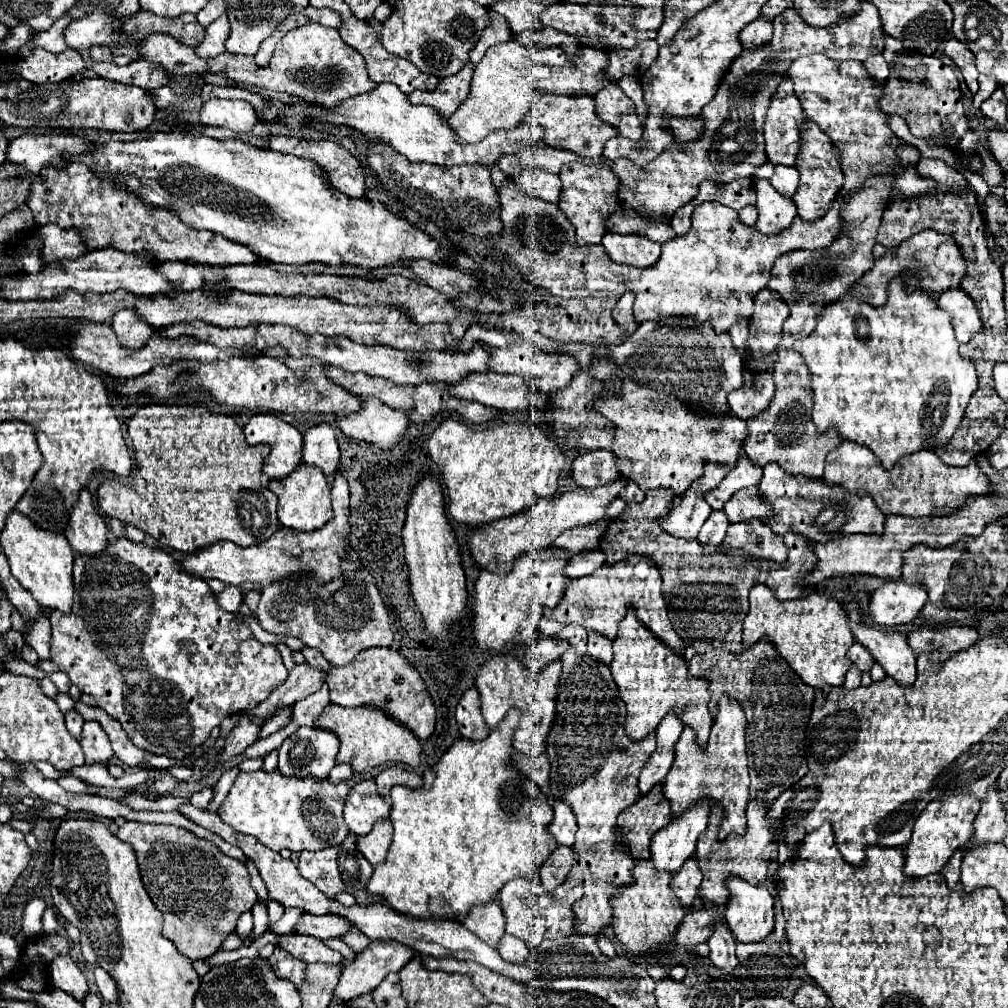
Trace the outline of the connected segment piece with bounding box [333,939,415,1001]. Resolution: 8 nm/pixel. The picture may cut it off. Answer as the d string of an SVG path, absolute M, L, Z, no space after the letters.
M371 941L353 963L349 963L339 979L333 997L339 1001L349 1001L363 993L373 991L383 977L393 971L401 971L401 967L411 961L415 949L397 943L397 941Z

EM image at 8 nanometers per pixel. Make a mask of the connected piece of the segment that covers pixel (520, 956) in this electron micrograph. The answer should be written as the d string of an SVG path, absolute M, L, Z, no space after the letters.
M505 933L505 935L501 937L497 949L499 949L501 957L507 959L507 961L525 961L527 955L529 955L529 949L527 949L527 945L523 943L523 939L519 939L519 937L515 937L515 935L509 935L509 933Z

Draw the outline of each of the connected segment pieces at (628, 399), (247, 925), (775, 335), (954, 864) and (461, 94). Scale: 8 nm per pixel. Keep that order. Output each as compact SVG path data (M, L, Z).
M595 359L591 369L595 379L623 379L623 395L603 397L595 401L595 409L601 411L619 435L611 443L611 451L619 457L619 469L623 477L637 483L645 493L665 487L675 489L683 495L685 489L703 475L705 463L727 463L735 465L739 441L747 437L747 425L739 417L723 417L723 421L703 421L697 419L689 409L683 409L675 397L655 393L653 389L641 387L621 373L621 369L609 359Z
M247 911L247 913L243 913L243 915L239 917L235 931L237 931L241 937L247 937L247 935L251 933L251 929L253 929L253 913Z
M763 289L755 295L755 313L749 321L749 347L757 359L775 353L787 317L789 307L779 293Z
M957 849L951 855L951 861L947 861L947 865L941 871L945 875L945 879L947 879L947 887L951 887L951 889L959 887L959 865L961 865L961 859L963 859L963 851Z
M467 61L467 65L459 73L443 77L433 91L413 91L409 99L415 105L417 103L431 105L437 111L443 111L443 117L449 117L469 97L471 73L473 73L473 63Z

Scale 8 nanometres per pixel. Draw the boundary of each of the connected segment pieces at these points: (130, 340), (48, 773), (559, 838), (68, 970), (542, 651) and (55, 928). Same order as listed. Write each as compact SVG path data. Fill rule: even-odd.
M119 309L113 315L111 327L121 337L121 343L131 347L131 349L145 345L147 339L151 337L151 333L153 333L151 325L145 319L139 317L137 309Z
M37 761L35 767L37 767L37 771L39 771L43 777L47 777L47 779L59 779L59 777L61 777L61 771L57 771L57 769L55 769L51 763L47 763L47 761Z
M555 799L553 811L555 811L555 817L549 823L551 835L555 837L555 841L559 845L573 845L573 841L575 841L575 829L577 829L577 821L575 821L573 809L565 801Z
M55 955L55 959L49 963L49 979L51 985L57 989L63 989L77 1001L83 1001L87 995L87 979L77 969L71 955Z
M541 637L529 649L525 663L529 665L531 673L537 673L537 669L543 669L543 665L547 665L547 661L559 659L567 647L569 647L569 641L563 641L559 637Z
M47 907L47 909L45 909L45 913L43 913L43 925L45 925L45 933L47 933L47 935L57 935L57 933L61 933L63 925L61 925L59 915L55 913L53 907Z

